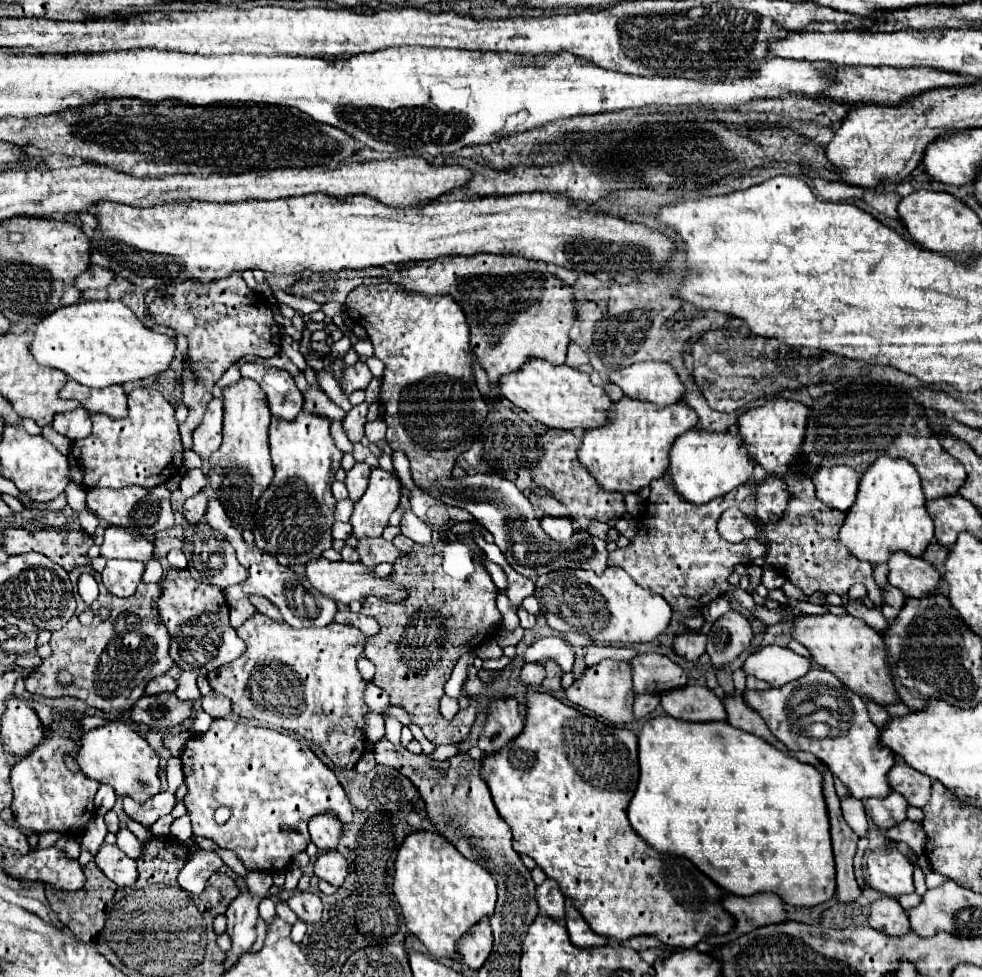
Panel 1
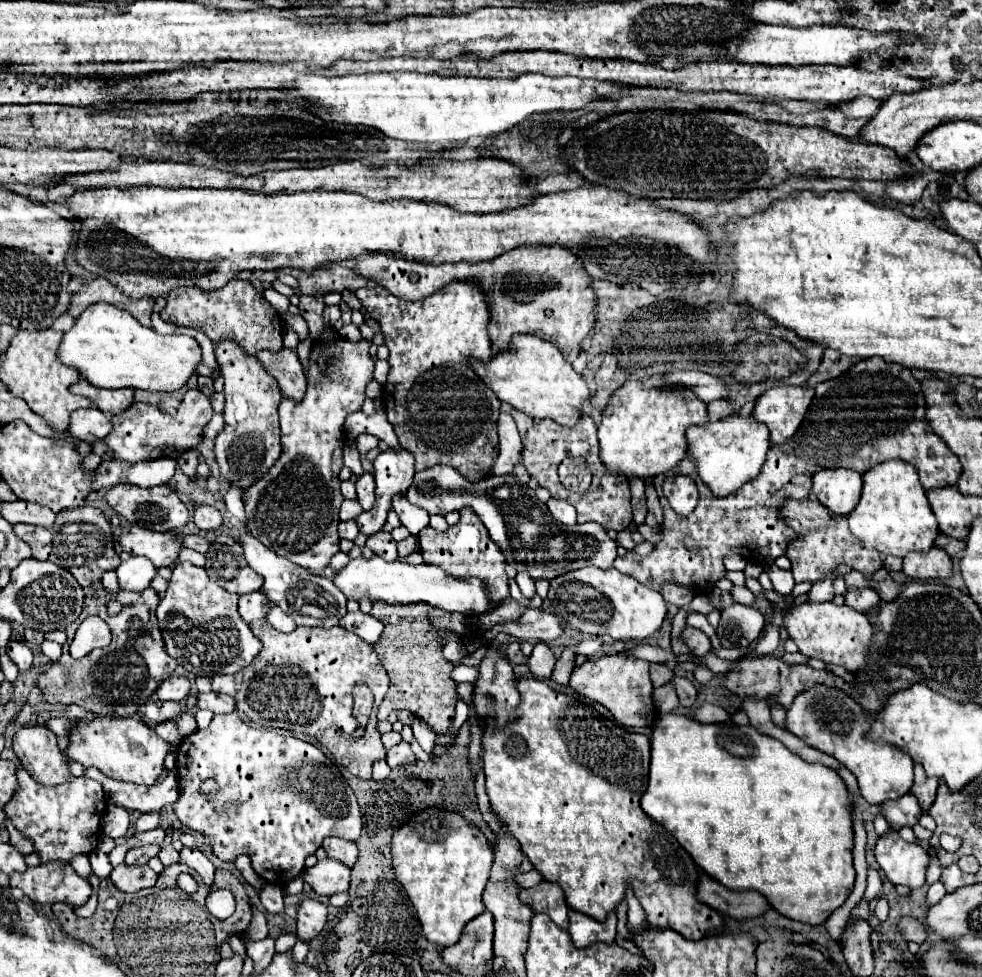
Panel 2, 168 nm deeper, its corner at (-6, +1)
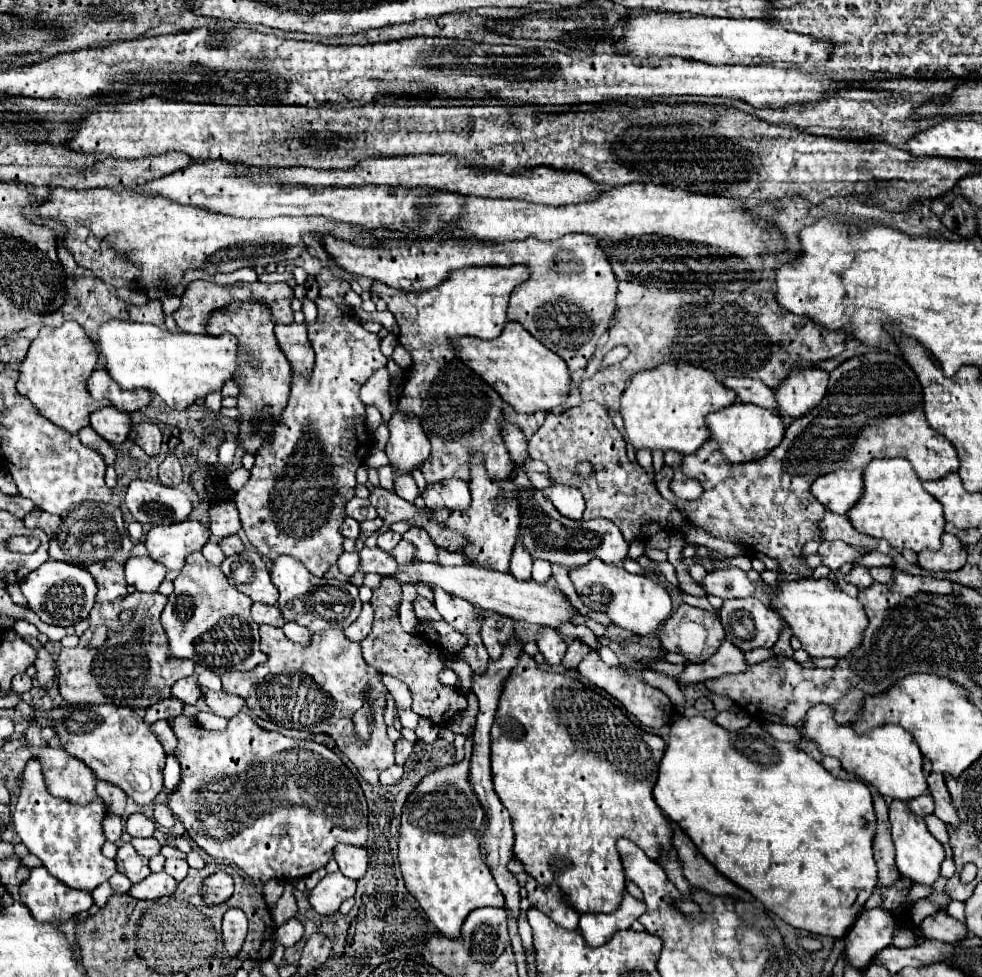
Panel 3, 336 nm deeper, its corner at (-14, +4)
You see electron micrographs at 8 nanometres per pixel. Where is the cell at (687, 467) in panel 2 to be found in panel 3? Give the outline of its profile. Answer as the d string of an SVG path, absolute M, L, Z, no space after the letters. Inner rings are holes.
M874 350L862 356L848 358L836 370L832 370L828 392L822 398L822 402L802 418L794 420L786 428L784 440L774 450L770 450L768 456L756 462L744 462L740 466L732 466L732 462L728 462L728 458L724 458L720 450L716 450L716 442L712 442L712 438L704 442L700 450L696 450L696 454L686 456L680 468L688 478L700 480L704 488L702 498L698 500L676 498L674 492L670 490L672 468L666 466L656 474L656 488L666 500L680 506L680 510L688 514L688 520L692 524L704 528L708 534L720 540L730 540L754 548L756 552L776 560L778 570L782 574L800 574L808 578L812 576L812 568L802 558L802 548L808 540L820 538L818 524L826 512L826 508L810 494L812 482L818 476L824 476L838 468L864 470L864 466L874 458L906 458L920 480L940 480L946 474L956 472L960 466L954 446L950 446L950 442L942 434L932 430L932 426L924 416L922 388L916 374L900 354L884 352L884 350Z

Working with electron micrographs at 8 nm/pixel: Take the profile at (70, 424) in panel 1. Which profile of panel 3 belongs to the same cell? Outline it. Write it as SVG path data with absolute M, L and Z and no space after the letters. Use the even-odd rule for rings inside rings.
M114 406L96 410L90 416L90 426L110 444L122 444L132 432L132 420L128 412L116 410Z

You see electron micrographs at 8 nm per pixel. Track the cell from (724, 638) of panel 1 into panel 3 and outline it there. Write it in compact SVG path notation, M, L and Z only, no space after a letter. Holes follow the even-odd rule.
M754 596L742 600L724 600L720 620L726 640L730 640L742 652L772 648L784 630L782 618Z

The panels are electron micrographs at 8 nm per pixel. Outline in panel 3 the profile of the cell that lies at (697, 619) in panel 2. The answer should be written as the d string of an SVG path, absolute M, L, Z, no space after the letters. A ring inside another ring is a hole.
M722 642L720 650L708 658L704 664L688 664L684 674L680 676L680 682L684 684L696 684L696 682L704 682L706 678L718 678L724 674L738 674L748 670L744 652L738 650L736 646L732 646L732 642Z

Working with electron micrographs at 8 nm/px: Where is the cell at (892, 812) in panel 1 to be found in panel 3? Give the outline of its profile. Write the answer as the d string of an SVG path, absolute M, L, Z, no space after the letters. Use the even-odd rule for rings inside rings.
M924 794L924 796L918 796L914 800L910 800L910 810L918 816L928 816L934 812L934 802L932 802L932 796L930 794Z

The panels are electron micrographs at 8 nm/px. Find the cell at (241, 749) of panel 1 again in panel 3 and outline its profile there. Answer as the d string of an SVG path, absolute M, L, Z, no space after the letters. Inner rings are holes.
M238 712L234 718L228 720L228 728L222 734L214 734L208 730L202 730L198 724L194 724L190 718L186 718L184 714L174 718L170 722L170 728L174 730L174 736L178 738L178 746L174 750L176 760L180 762L180 784L178 788L168 794L168 808L172 810L174 816L178 816L188 832L188 836L212 858L216 858L218 862L232 862L238 868L242 868L250 878L254 880L262 880L268 882L272 878L278 880L294 880L294 878L304 878L310 872L316 872L320 868L324 868L330 860L332 860L332 850L336 848L336 844L352 844L352 846L364 846L368 840L368 806L366 806L366 798L364 792L358 784L358 780L354 778L354 774L346 768L346 764L326 746L310 742L310 740L294 740L288 738L284 734L278 732L268 732L264 728L260 728L248 714Z

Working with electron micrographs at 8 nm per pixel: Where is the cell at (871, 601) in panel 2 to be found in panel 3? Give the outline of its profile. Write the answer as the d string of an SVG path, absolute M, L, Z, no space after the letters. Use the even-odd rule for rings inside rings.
M852 564L850 574L846 574L844 578L846 578L846 582L852 582L858 588L868 588L874 582L872 576L870 576L870 572L868 572L868 568L862 566L862 564Z

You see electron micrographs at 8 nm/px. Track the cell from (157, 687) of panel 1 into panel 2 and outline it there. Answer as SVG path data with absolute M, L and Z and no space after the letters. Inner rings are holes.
M172 675L160 683L156 695L160 701L182 701L190 693L190 681L186 677Z

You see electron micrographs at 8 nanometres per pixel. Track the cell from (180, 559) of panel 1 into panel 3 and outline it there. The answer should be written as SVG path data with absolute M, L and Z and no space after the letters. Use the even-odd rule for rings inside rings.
M208 542L208 544L202 548L202 554L204 554L204 558L208 558L210 564L216 564L216 566L220 566L222 560L226 558L224 552L222 552L222 548L220 548L216 542Z

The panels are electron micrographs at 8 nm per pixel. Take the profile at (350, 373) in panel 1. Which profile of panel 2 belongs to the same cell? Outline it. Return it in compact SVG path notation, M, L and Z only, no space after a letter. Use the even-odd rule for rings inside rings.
M332 327L314 341L310 353L310 373L308 373L308 391L300 403L282 399L278 413L280 413L280 431L282 431L282 455L274 463L274 467L256 481L244 493L246 505L246 529L262 541L274 553L288 557L292 563L310 569L322 571L328 567L334 553L340 551L340 537L338 537L338 509L344 497L340 495L340 483L336 483L336 473L342 469L342 445L344 445L344 419L348 413L360 411L364 401L364 389L372 381L374 361L370 357L370 343L350 343Z

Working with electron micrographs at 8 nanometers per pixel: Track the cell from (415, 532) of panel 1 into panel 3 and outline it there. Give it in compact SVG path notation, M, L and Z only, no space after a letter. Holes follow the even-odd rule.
M396 474L396 482L394 482L394 490L400 498L414 502L418 496L418 486L412 478L412 474Z

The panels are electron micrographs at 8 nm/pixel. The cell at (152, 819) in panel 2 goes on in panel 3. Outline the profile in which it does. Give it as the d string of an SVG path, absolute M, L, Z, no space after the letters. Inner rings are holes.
M132 814L126 820L126 832L132 838L150 838L156 830L154 820L148 820L144 814Z

